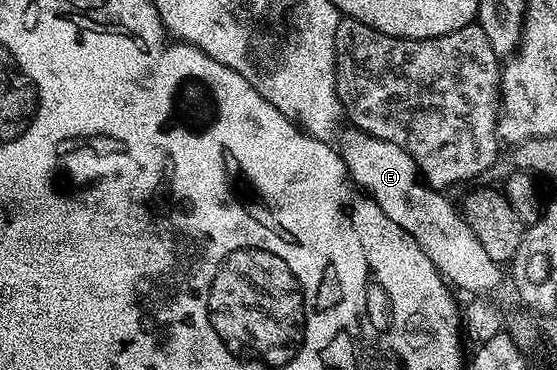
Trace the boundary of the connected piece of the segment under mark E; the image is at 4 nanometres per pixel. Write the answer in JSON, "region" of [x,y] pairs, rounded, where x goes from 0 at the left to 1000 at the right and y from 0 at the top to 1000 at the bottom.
{"region":[[[628,351],[610,386],[610,408],[630,489],[671,541],[682,568],[689,568],[689,578],[697,578],[697,589],[718,611],[718,622],[734,632],[768,686],[768,697],[776,697],[795,757],[813,770],[824,792],[880,795],[873,789],[899,768],[903,716],[876,697],[869,665],[862,665],[855,632],[847,632],[828,570],[817,554],[815,562],[808,554],[801,532],[806,527],[763,495],[747,438],[732,414],[718,405],[718,395],[704,395],[704,384],[689,384],[657,357]]]}

